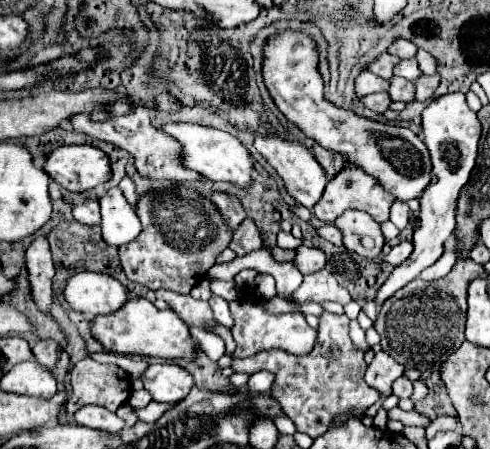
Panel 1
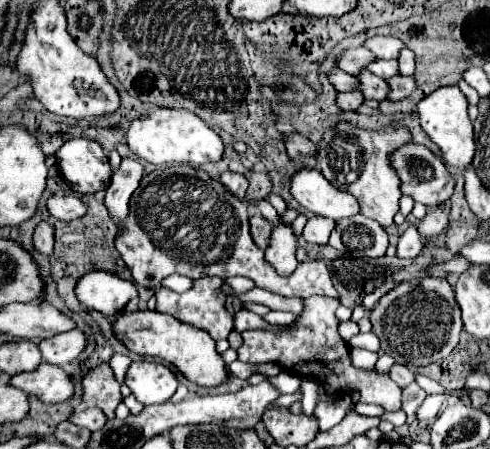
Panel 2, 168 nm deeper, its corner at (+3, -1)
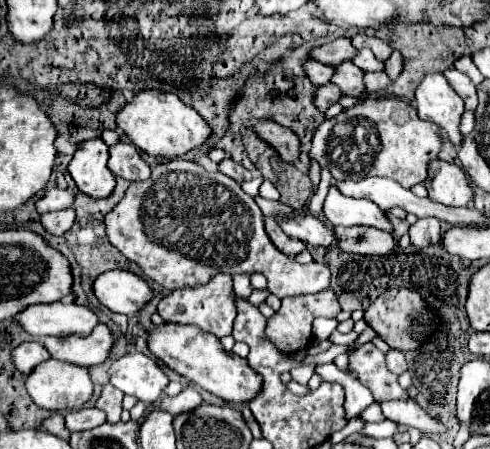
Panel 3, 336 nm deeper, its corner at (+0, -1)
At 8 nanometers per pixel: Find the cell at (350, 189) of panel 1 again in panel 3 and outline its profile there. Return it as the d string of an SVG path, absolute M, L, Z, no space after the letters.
M366 97L364 103L344 109L338 117L326 119L316 129L312 139L310 159L316 159L320 163L320 169L328 169L334 181L360 181L364 177L388 177L398 181L404 189L410 189L426 179L428 161L436 159L438 151L440 151L438 125L422 121L416 109L408 101L396 97L388 97L388 99Z

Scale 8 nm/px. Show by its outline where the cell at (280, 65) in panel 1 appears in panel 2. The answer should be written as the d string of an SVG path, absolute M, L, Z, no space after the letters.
M403 145L401 149L397 149L391 155L391 165L397 169L399 177L401 177L401 189L403 195L411 195L415 201L423 203L425 207L437 207L443 203L449 203L451 195L453 195L453 187L455 187L455 179L449 173L449 169L443 165L443 161L433 155L427 147L423 145Z

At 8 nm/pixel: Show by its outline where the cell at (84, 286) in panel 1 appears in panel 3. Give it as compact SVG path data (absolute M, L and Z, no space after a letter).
M106 271L94 281L96 299L114 313L132 315L140 311L152 297L146 281L130 271Z

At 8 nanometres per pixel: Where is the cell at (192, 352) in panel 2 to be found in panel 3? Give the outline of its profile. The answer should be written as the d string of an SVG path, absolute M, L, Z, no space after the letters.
M178 323L156 325L152 331L148 331L146 343L154 357L158 357L178 375L186 377L188 381L196 383L198 387L216 397L222 397L226 401L250 401L250 397L258 393L260 379L250 369L248 361L234 353L224 351L214 335L204 333L194 325L178 325Z

